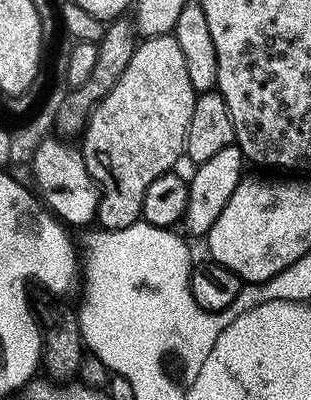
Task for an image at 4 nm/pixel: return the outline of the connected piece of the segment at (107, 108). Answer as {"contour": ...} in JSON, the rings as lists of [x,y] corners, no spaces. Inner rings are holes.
{"contour":[[[174,35],[152,36],[136,47],[132,60],[119,77],[119,81],[94,109],[90,111],[87,127],[81,135],[81,151],[85,166],[99,187],[100,229],[112,232],[133,226],[142,217],[142,202],[145,192],[153,180],[170,173],[179,156],[184,155],[187,128],[193,118],[197,93],[193,82],[189,82],[189,70],[185,66],[185,54],[177,46]]]}

